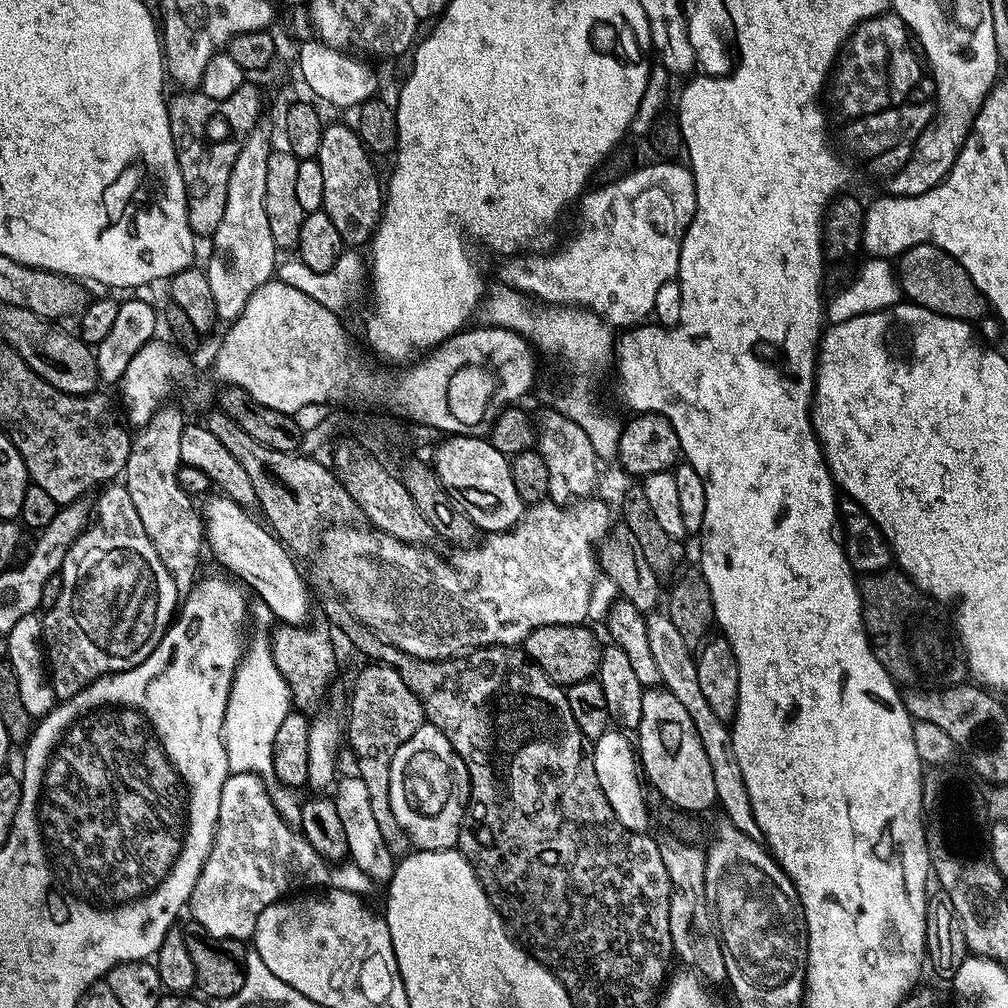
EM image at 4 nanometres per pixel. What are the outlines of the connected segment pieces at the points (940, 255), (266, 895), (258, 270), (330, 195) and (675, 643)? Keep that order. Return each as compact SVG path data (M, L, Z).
M915 244L910 250L903 252L898 257L894 273L903 299L926 310L969 322L976 322L986 312L986 301L974 286L970 274L966 274L966 270L953 256L935 248L933 244Z
M255 773L228 775L222 786L222 802L218 806L216 837L202 866L202 874L198 874L198 882L194 882L190 901L191 919L197 920L214 938L248 942L255 937L258 914L262 914L266 906L285 899L291 893L288 892L291 888L300 888L303 884L308 890L319 889L316 887L324 884L328 888L346 890L361 898L367 897L367 892L374 887L374 881L357 864L331 864L317 854L314 846L310 846L310 842L306 842L306 838L293 825L288 824L282 814L278 814L261 776Z
M257 126L248 135L244 148L238 154L238 162L234 162L234 170L230 172L230 190L226 192L226 214L218 225L218 230L210 238L212 257L206 263L210 294L214 294L214 306L217 317L221 321L233 322L242 314L244 307L250 302L250 296L268 280L273 279L278 268L278 249L274 238L270 235L270 222L266 218L266 162L274 150L274 144L268 137L264 126Z
M329 123L322 134L322 146L315 158L322 166L322 211L342 234L346 246L367 245L380 221L380 209L384 206L382 180L376 177L372 165L373 153L364 147L355 127Z
M655 612L647 618L647 634L649 635L650 650L653 651L654 658L657 659L658 670L663 687L674 694L686 709L686 714L694 723L695 732L702 741L702 748L709 759L710 768L713 771L715 796L717 805L721 807L726 816L727 823L752 837L758 828L754 828L754 818L750 818L753 812L750 808L750 798L746 791L746 784L742 779L742 770L739 769L738 760L732 752L732 735L727 723L718 718L709 702L703 697L702 690L699 689L698 672L695 659L692 655L691 647L682 638L674 627L674 622L669 620L666 614Z

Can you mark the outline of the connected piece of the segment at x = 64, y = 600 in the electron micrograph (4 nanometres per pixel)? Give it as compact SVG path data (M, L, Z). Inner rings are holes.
M113 483L101 492L104 493L96 500L96 521L93 524L91 521L66 549L58 573L60 593L52 609L42 616L42 648L46 653L52 695L57 701L70 699L100 676L125 672L146 662L178 611L174 578L170 570L162 566L162 558L158 558L158 550L154 550L154 542L150 542L123 483Z

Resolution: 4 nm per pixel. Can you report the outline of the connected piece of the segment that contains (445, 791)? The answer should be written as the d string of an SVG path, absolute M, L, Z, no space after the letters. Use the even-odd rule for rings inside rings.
M425 722L398 750L390 766L390 810L417 849L455 849L468 806L468 771L446 734Z

